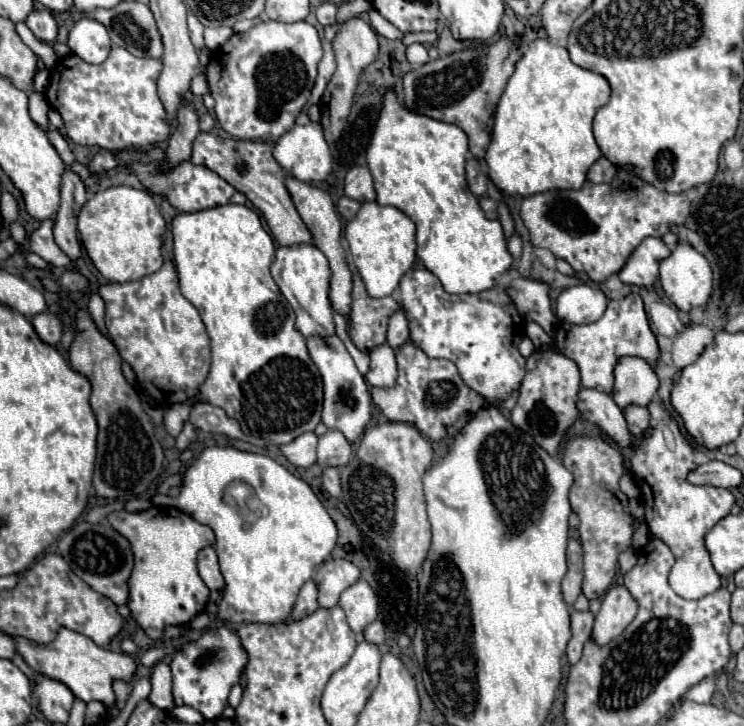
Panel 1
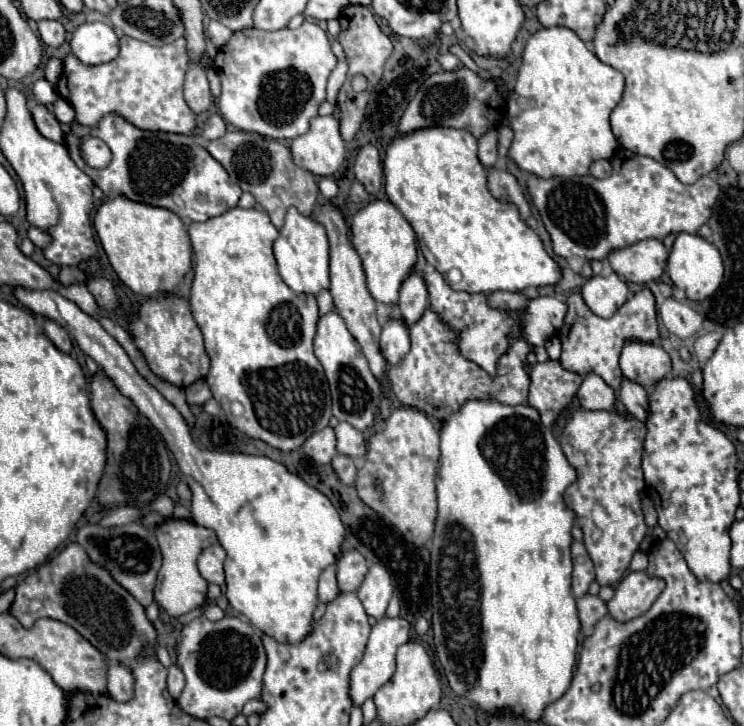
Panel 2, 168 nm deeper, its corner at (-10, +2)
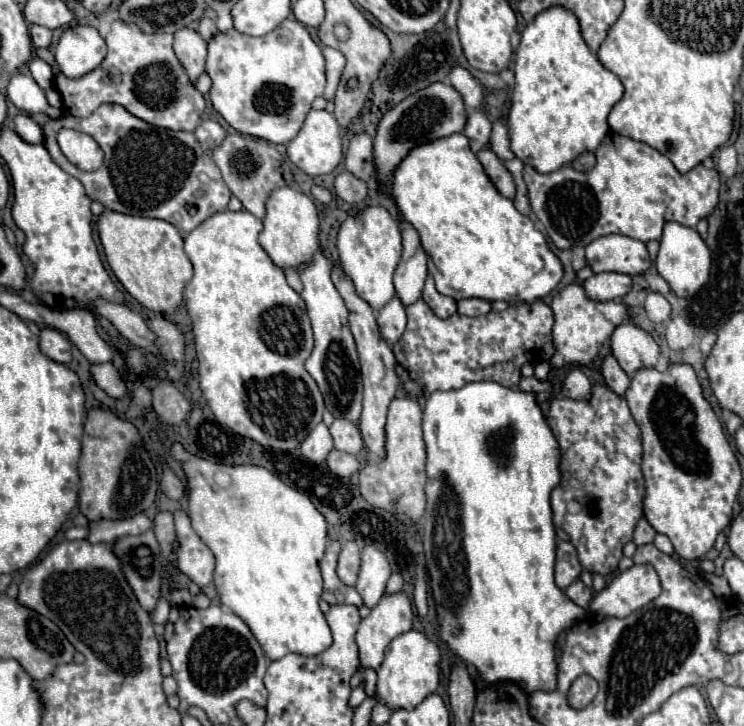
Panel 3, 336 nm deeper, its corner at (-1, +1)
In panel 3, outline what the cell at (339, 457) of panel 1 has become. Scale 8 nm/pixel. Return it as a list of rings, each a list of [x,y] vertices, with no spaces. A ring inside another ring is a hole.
[[[337,418],[329,430],[331,430],[331,436],[333,436],[337,450],[347,452],[347,454],[359,454],[359,450],[363,448],[363,438],[361,438],[357,424],[343,422]]]

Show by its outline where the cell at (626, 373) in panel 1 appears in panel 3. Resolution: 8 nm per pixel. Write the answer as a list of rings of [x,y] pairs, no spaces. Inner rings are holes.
[[[625,322],[615,328],[611,336],[611,350],[627,374],[635,374],[643,368],[655,368],[659,360],[659,346],[655,340],[633,322]]]

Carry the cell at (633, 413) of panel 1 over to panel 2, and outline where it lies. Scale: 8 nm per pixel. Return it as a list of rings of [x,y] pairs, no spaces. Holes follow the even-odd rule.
[[[624,379],[620,387],[620,401],[624,403],[626,411],[640,421],[648,419],[648,393],[642,385]]]

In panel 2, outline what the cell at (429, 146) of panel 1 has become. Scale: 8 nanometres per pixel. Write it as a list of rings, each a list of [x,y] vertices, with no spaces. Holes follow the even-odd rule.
[[[430,127],[430,129],[420,129],[420,131],[414,131],[414,133],[408,133],[408,135],[396,135],[396,139],[388,145],[386,149],[386,157],[384,157],[384,177],[386,177],[386,195],[388,199],[400,209],[400,213],[410,221],[410,225],[414,227],[416,231],[416,237],[418,237],[418,243],[420,243],[420,249],[431,265],[434,265],[438,272],[444,275],[448,275],[452,269],[458,269],[460,275],[462,275],[462,281],[460,283],[450,283],[450,287],[454,291],[466,291],[466,293],[492,293],[492,291],[524,291],[528,287],[546,287],[546,285],[556,285],[560,279],[562,279],[562,271],[558,267],[558,263],[546,253],[544,249],[544,243],[542,239],[538,237],[538,233],[528,227],[528,223],[520,217],[516,205],[512,203],[500,203],[496,201],[490,191],[488,191],[488,185],[486,185],[486,169],[484,165],[478,161],[478,145],[476,145],[476,137],[470,135],[468,131],[464,129],[448,129],[448,127]]]

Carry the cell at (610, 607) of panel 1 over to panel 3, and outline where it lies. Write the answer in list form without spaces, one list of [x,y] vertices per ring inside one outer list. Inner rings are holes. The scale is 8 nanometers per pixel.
[[[635,564],[629,570],[617,574],[609,586],[595,594],[595,602],[591,600],[591,610],[603,616],[625,618],[655,600],[659,592],[661,582],[655,570],[647,564]]]

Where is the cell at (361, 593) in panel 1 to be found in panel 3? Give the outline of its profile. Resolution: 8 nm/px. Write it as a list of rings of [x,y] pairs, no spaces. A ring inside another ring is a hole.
[[[365,546],[361,552],[361,572],[357,578],[357,592],[367,608],[375,608],[385,594],[385,584],[391,576],[391,566],[383,552],[375,546]]]

